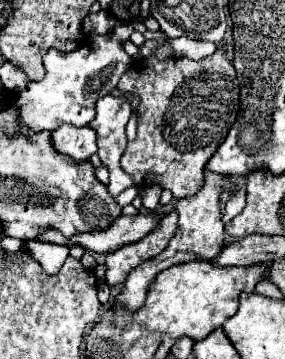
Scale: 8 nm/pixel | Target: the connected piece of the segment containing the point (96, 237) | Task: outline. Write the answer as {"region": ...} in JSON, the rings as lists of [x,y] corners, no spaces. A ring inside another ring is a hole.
{"region":[[[143,210],[137,216],[119,216],[111,224],[111,228],[107,228],[103,232],[87,232],[81,236],[65,238],[57,230],[47,230],[45,234],[39,236],[39,240],[53,242],[53,244],[65,244],[65,246],[79,244],[89,252],[107,254],[107,252],[115,252],[121,246],[137,242],[139,238],[145,238],[159,224],[161,218],[163,216],[159,212],[145,212]]]}

